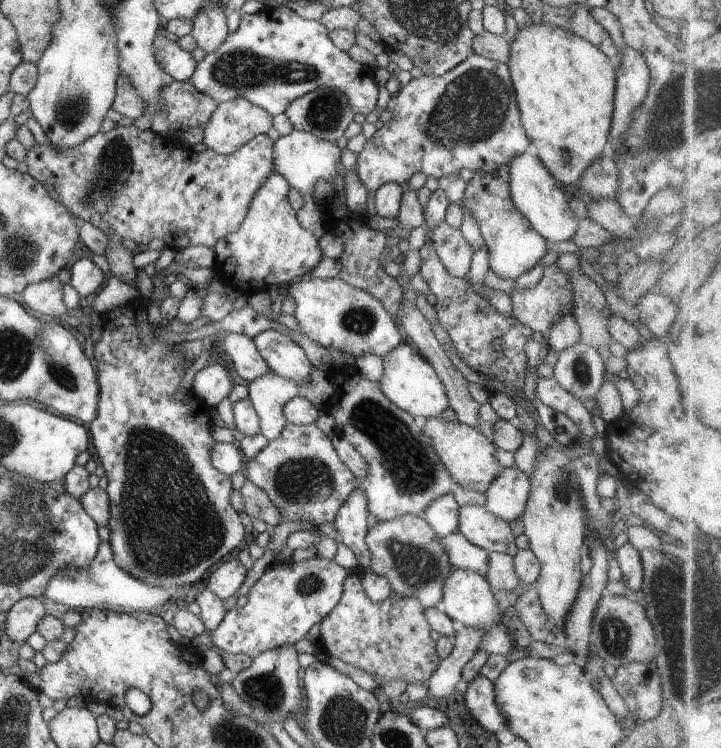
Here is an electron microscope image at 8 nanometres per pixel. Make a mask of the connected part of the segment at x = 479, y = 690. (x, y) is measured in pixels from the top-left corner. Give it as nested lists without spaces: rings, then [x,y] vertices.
[[[475,676],[464,690],[464,704],[476,722],[488,732],[504,730],[506,719],[495,703],[494,683],[485,676]]]

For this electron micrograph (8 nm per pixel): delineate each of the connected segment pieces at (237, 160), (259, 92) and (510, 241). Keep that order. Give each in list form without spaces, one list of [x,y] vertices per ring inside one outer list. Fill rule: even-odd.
[[[116,124],[110,131],[98,131],[94,136],[83,140],[80,144],[73,147],[57,147],[48,140],[46,144],[36,142],[33,148],[27,150],[25,161],[28,165],[27,173],[45,187],[54,188],[57,201],[63,204],[76,218],[90,222],[90,224],[93,224],[96,228],[100,228],[100,230],[104,231],[105,234],[112,232],[119,239],[130,238],[130,240],[134,240],[136,244],[150,244],[152,239],[160,238],[160,240],[164,240],[167,246],[166,248],[171,248],[178,252],[186,247],[197,247],[198,245],[212,249],[218,240],[235,232],[246,218],[254,195],[275,170],[273,163],[273,146],[274,141],[266,134],[256,135],[252,140],[238,147],[238,150],[235,150],[229,155],[221,155],[210,149],[197,153],[191,147],[184,149],[179,147],[176,140],[156,134],[150,129],[142,131],[132,124],[130,124],[130,126]]]
[[[284,3],[277,7],[264,8],[257,14],[243,14],[238,30],[228,34],[226,41],[197,63],[190,83],[201,94],[215,102],[227,102],[244,98],[252,104],[267,110],[273,117],[284,113],[289,104],[315,89],[327,87],[339,89],[346,94],[354,114],[370,114],[378,107],[379,86],[375,82],[374,69],[354,61],[347,52],[336,48],[328,37],[329,31],[315,20],[305,20]]]
[[[506,165],[497,168],[493,173],[476,171],[474,177],[466,183],[460,202],[463,202],[479,226],[487,246],[491,269],[504,279],[516,280],[522,272],[536,266],[546,254],[546,239],[518,212],[510,198],[509,182],[509,168]]]

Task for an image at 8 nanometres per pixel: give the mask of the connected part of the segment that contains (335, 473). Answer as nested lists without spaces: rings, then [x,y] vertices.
[[[315,422],[306,426],[287,423],[282,432],[276,438],[269,440],[256,456],[246,459],[242,472],[248,480],[266,492],[268,498],[278,507],[282,522],[301,520],[318,527],[324,522],[335,522],[340,507],[360,483],[340,460],[331,439]]]

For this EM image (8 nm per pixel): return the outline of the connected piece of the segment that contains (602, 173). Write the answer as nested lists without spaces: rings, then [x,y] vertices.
[[[612,156],[600,157],[589,164],[581,174],[580,188],[584,189],[593,199],[604,197],[616,198],[619,168]]]

